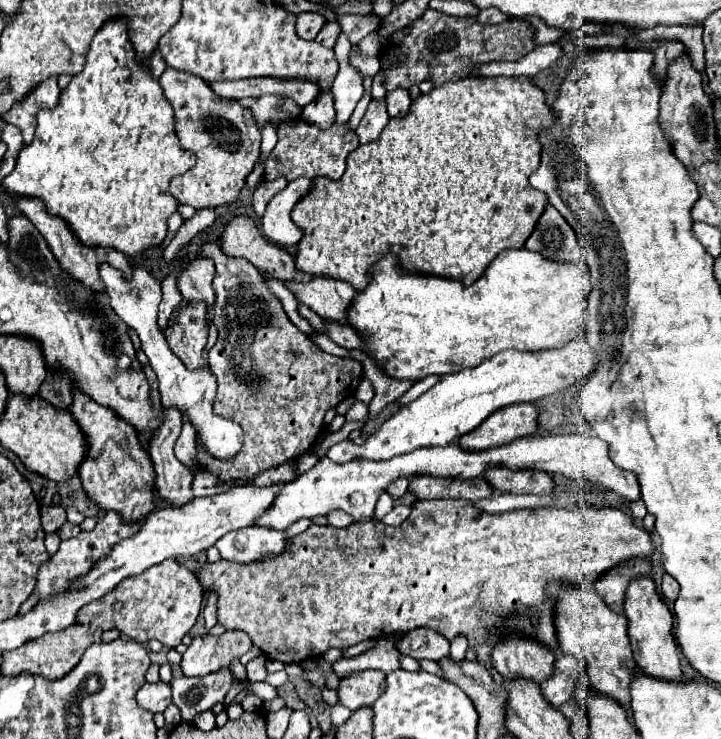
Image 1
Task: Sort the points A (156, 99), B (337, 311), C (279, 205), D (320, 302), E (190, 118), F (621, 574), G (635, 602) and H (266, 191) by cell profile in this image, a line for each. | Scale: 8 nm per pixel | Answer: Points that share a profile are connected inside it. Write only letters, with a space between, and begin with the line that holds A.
A
B D
C
E
F
G
H

